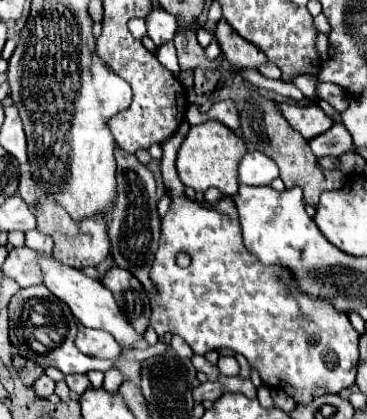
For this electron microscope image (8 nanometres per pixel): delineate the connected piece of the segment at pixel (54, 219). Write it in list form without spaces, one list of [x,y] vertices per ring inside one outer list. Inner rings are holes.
[[[44,195],[34,205],[36,215],[36,231],[48,233],[54,239],[54,251],[52,255],[62,261],[64,265],[82,269],[82,267],[96,267],[106,255],[110,253],[110,241],[106,233],[106,221],[104,215],[94,215],[94,219],[72,219],[64,207],[58,207],[50,195]]]

